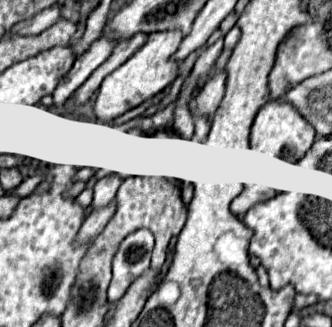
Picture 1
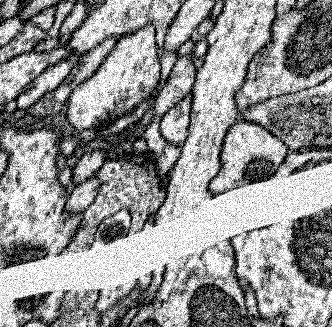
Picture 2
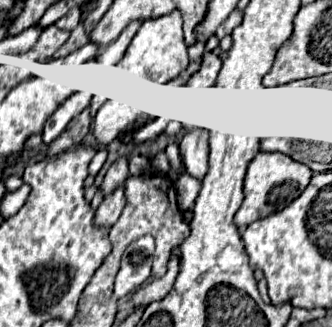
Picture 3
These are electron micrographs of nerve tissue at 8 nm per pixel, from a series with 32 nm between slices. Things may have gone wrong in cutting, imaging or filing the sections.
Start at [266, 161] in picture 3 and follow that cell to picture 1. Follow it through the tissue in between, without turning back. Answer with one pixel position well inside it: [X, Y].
[279, 137]

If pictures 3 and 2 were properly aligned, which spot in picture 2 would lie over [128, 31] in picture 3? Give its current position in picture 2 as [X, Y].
[100, 50]

